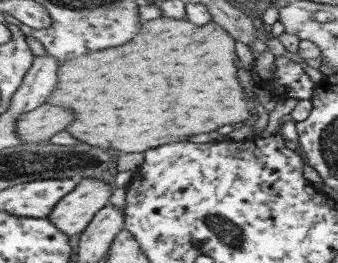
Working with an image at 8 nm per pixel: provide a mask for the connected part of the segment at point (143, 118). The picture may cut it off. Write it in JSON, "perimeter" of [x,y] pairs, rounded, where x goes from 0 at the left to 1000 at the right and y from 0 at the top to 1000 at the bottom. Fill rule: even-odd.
{"perimeter":[[[485,61],[432,80],[408,141],[379,171],[189,240],[178,255],[172,338],[148,369],[148,392],[160,399],[124,399],[112,414],[53,437],[47,494],[71,540],[107,548],[139,540],[148,521],[207,475],[201,498],[219,521],[243,529],[260,551],[308,559],[343,586],[429,582],[515,536],[550,536],[568,513],[621,506],[651,490],[657,475],[716,468],[746,445],[722,323],[710,316],[710,293],[698,300],[698,232],[698,148],[645,87],[586,103],[562,87],[556,65],[512,72]]]}

